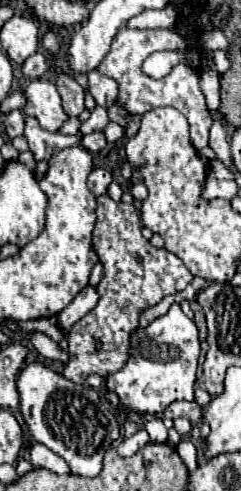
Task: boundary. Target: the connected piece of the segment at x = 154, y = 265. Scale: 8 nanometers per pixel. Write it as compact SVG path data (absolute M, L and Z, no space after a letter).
M100 196L96 216L92 248L104 268L104 276L96 286L98 304L72 326L68 334L70 360L62 372L76 384L84 384L90 374L106 378L108 374L120 372L126 364L130 334L138 328L140 314L146 308L156 306L164 296L184 290L194 278L178 256L166 248L152 246L142 236L140 214L134 204Z

